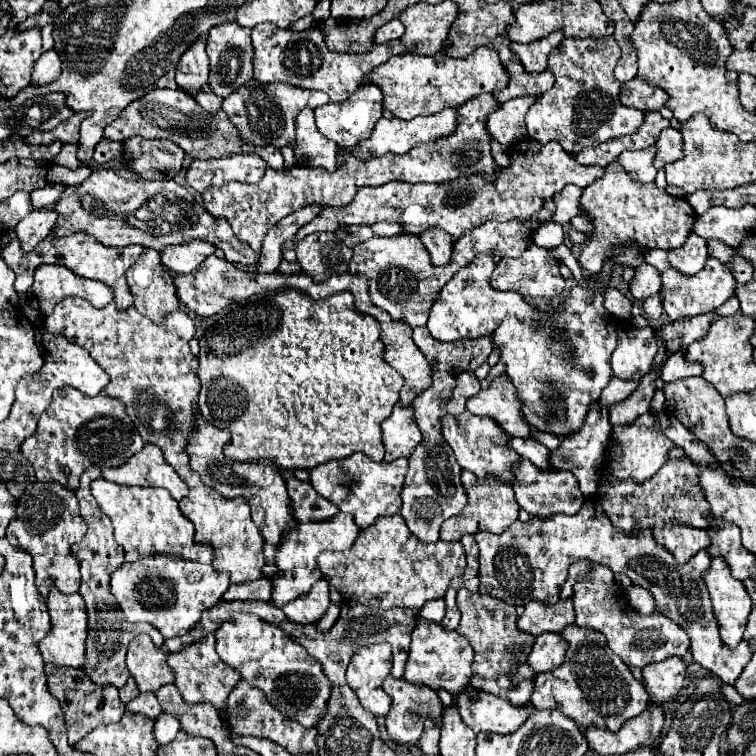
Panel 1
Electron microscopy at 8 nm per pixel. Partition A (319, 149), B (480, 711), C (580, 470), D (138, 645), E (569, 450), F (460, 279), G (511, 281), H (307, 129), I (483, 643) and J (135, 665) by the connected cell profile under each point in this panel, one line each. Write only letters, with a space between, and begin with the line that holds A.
A H
B
C E
D J
F
G
I

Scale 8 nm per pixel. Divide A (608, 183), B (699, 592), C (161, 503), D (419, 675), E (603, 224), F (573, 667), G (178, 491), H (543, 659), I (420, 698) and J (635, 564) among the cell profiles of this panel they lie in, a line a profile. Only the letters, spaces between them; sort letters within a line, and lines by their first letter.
A E
B J
C
D
F
G
H
I

